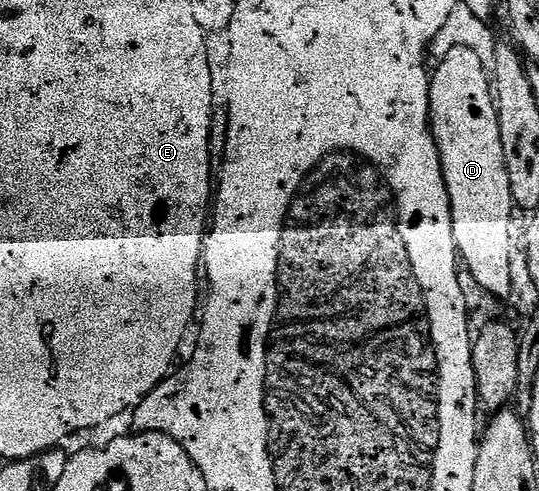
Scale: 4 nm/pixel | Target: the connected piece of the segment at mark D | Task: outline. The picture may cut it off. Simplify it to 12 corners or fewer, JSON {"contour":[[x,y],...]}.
{"contour":[[467,47],[429,79],[464,269],[508,299],[515,205],[491,74]]}

